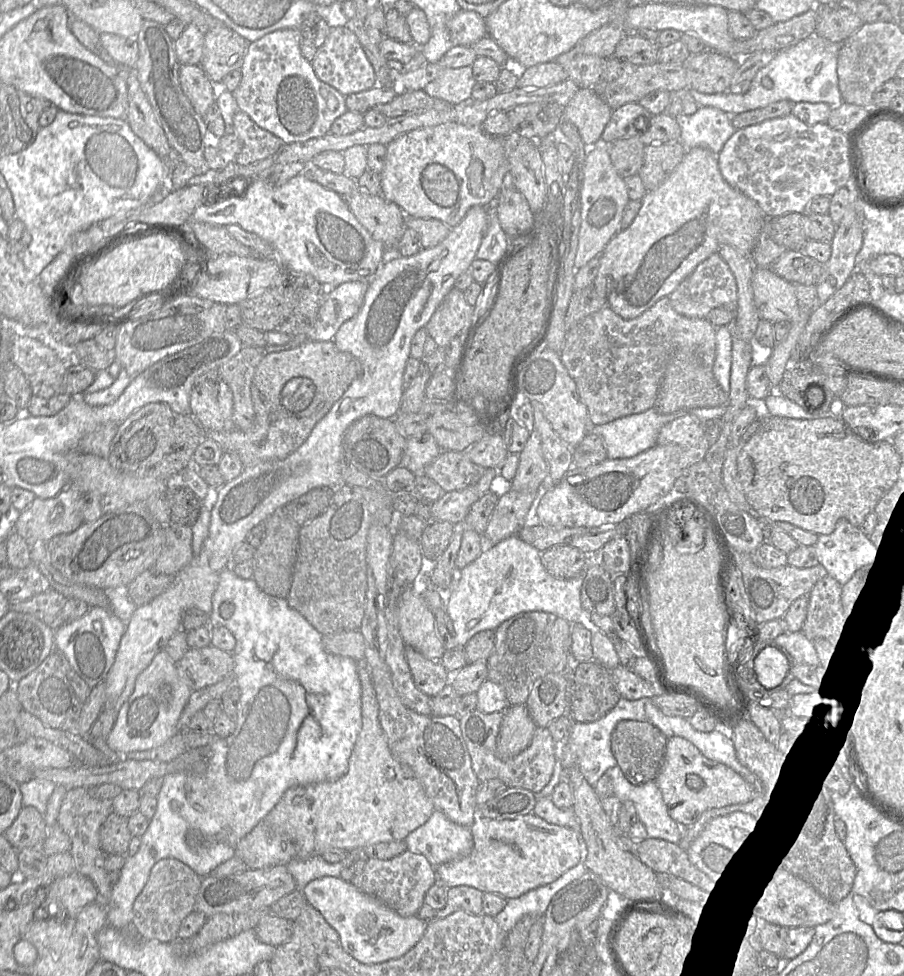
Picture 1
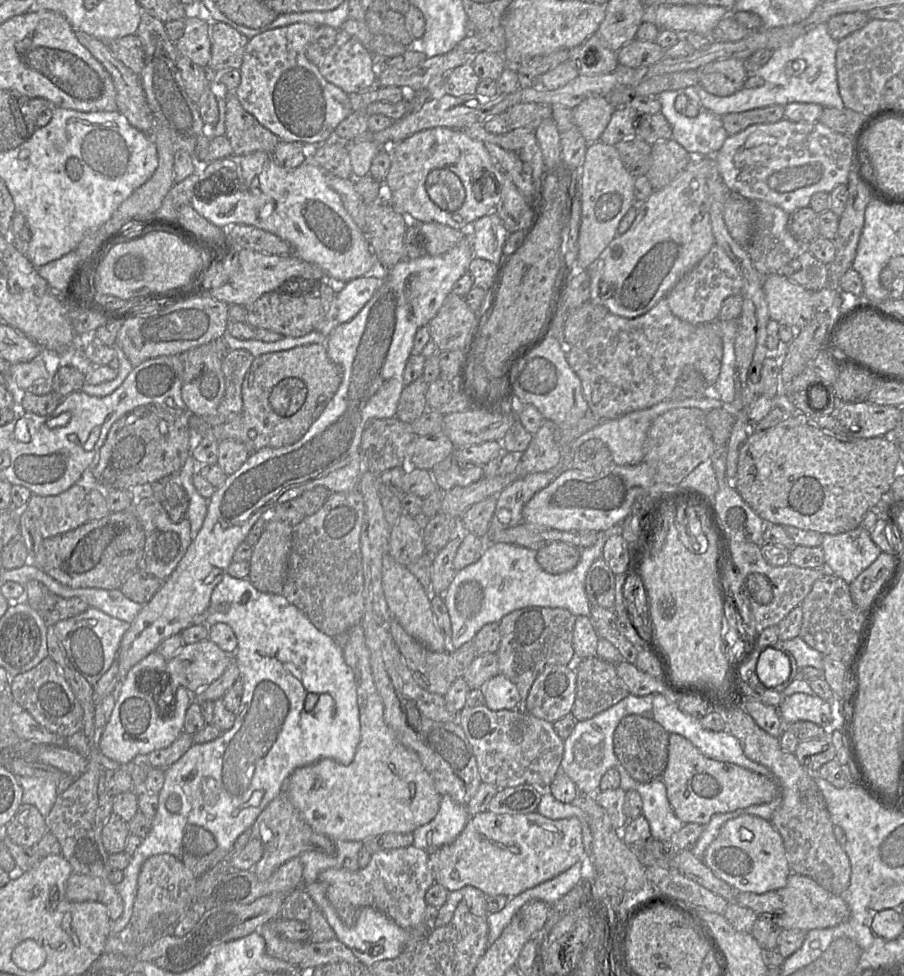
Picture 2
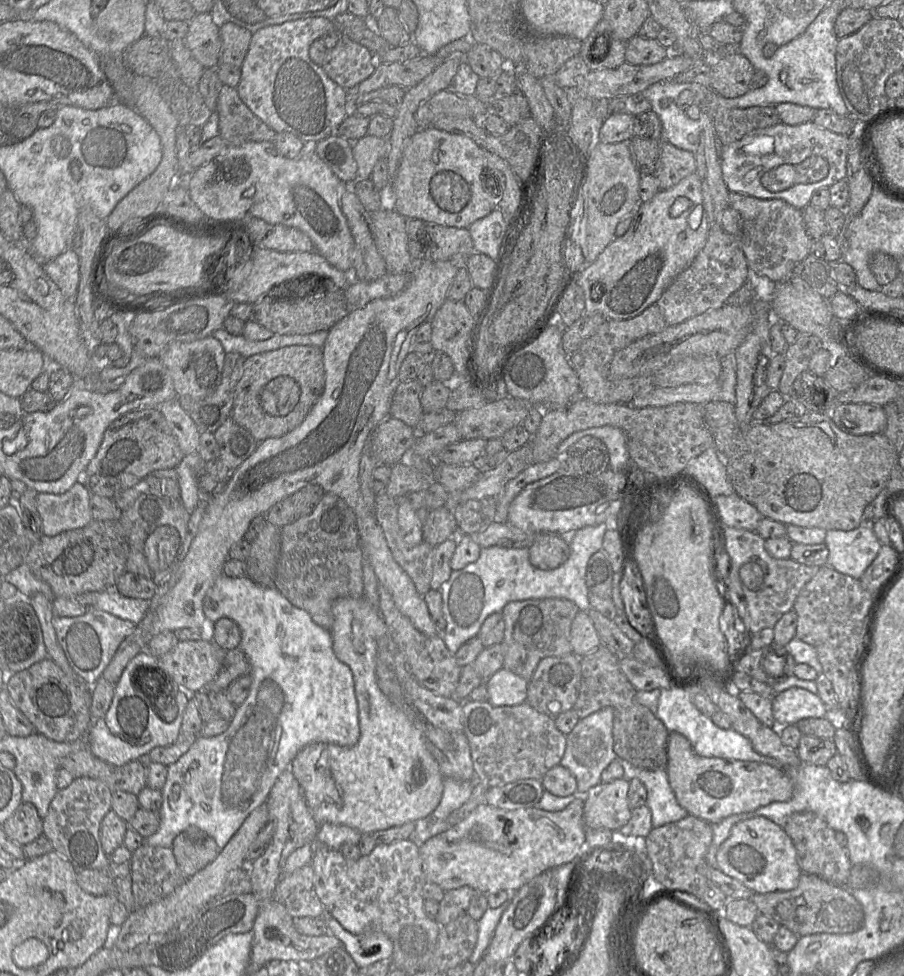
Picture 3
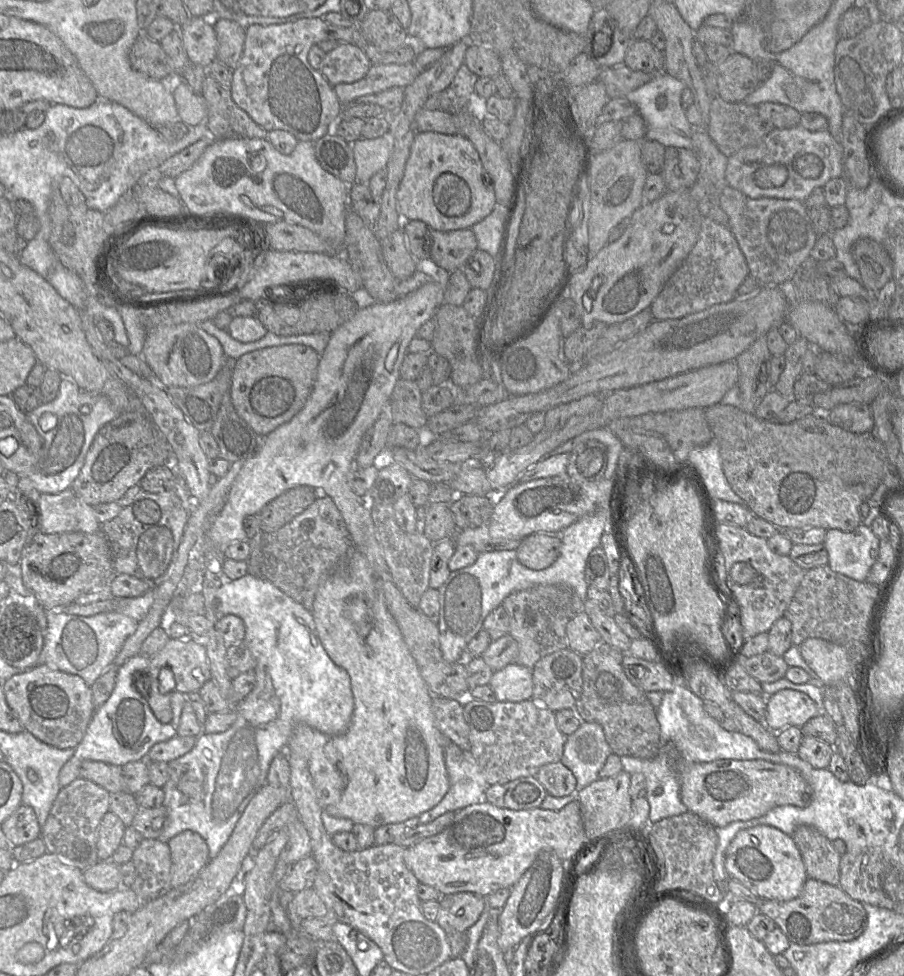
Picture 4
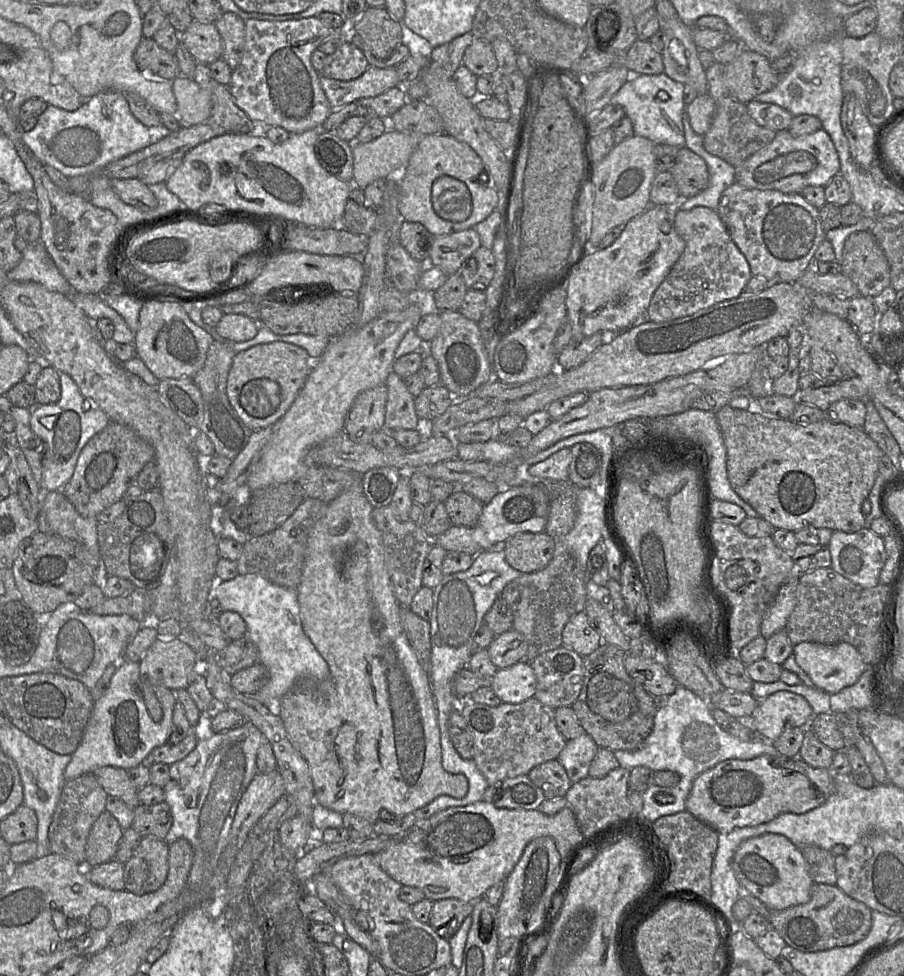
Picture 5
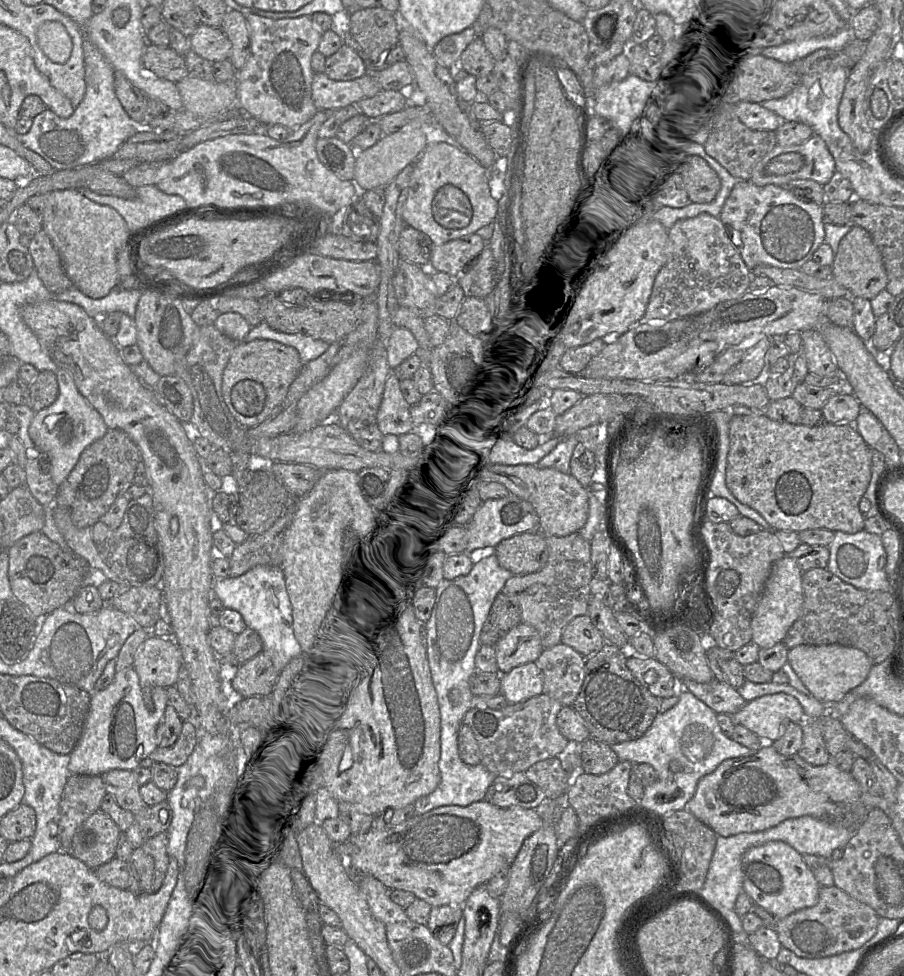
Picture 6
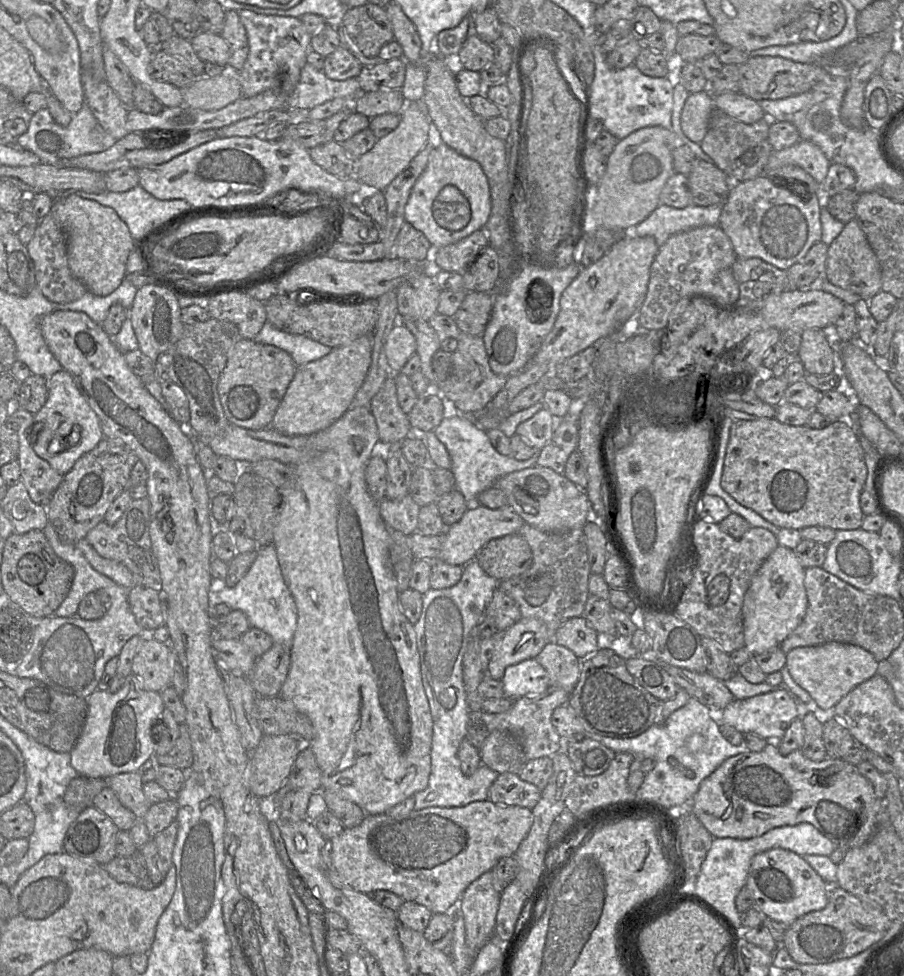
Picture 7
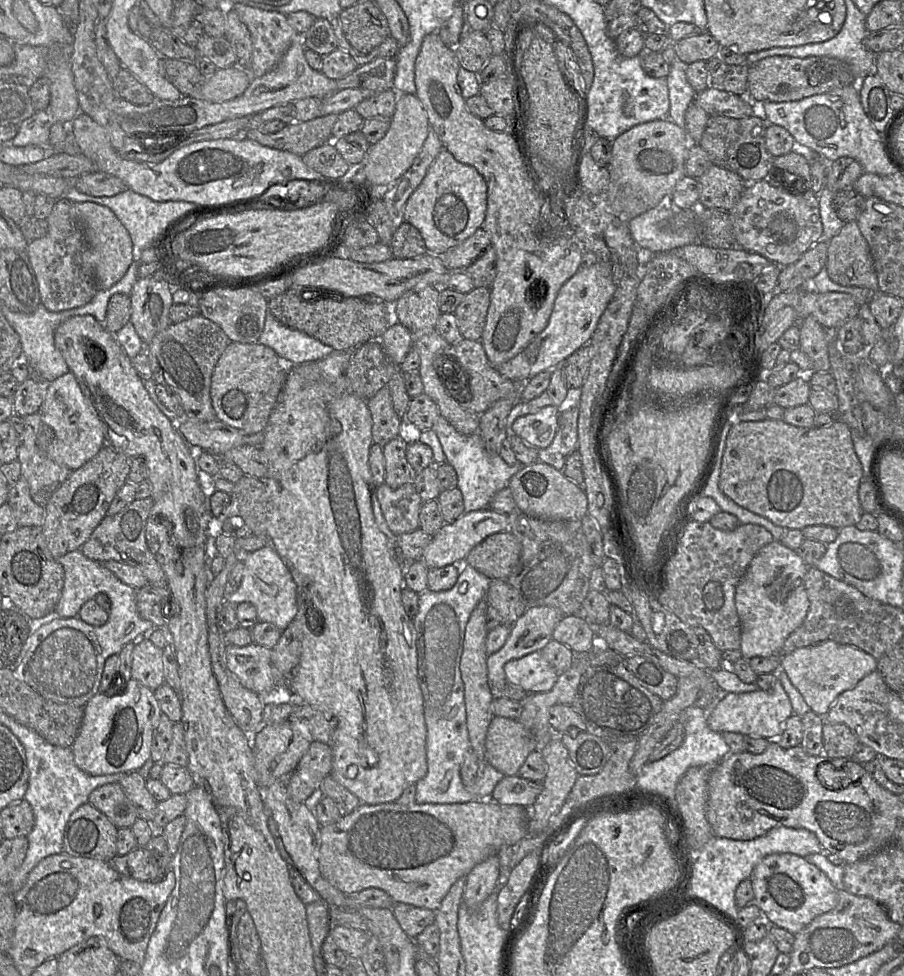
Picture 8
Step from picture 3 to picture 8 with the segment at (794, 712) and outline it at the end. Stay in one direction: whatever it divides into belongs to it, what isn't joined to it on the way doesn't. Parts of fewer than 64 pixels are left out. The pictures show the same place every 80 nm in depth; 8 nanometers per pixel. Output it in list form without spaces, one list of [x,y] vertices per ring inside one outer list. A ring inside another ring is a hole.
[[[778,679],[774,687],[769,690],[723,694],[722,699],[706,712],[708,726],[715,732],[734,732],[744,736],[763,737],[770,743],[777,743],[777,738],[785,730],[787,720],[794,714],[789,696]]]

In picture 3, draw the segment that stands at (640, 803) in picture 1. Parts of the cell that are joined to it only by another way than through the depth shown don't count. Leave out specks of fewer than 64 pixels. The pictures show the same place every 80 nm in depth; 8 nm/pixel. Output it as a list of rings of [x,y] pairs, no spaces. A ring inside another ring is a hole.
[[[617,756],[624,769],[624,778],[632,780],[638,778],[647,789],[646,805],[651,810],[652,826],[676,822],[686,817],[688,812],[678,803],[674,791],[669,783],[666,770],[643,770]]]

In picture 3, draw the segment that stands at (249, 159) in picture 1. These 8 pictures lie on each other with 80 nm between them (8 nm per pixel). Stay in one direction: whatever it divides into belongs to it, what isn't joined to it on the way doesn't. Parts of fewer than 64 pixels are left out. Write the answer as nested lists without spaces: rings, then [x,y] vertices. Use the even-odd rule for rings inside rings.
[[[222,85],[216,103],[219,136],[228,146],[247,142],[273,142],[276,132],[241,101],[237,89]]]

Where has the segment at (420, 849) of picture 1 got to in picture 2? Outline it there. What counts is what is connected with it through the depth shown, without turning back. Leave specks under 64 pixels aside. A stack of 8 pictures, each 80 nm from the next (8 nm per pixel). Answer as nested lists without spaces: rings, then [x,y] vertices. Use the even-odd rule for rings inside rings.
[[[449,795],[442,796],[436,816],[412,832],[412,845],[430,854],[454,842],[471,818],[466,806]]]

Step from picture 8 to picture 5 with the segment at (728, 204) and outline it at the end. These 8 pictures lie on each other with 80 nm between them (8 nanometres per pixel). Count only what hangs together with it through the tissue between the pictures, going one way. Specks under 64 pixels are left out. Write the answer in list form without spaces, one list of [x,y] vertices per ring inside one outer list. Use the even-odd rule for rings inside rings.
[[[683,146],[679,148],[676,163],[670,169],[681,199],[693,197],[709,184],[709,171],[705,161]]]

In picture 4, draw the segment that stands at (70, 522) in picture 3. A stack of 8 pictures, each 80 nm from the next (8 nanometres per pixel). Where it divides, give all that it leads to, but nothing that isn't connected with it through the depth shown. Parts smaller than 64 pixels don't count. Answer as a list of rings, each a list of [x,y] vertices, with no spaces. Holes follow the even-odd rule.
[[[71,488],[39,498],[40,529],[44,534],[96,533],[100,524],[93,507],[81,501]]]

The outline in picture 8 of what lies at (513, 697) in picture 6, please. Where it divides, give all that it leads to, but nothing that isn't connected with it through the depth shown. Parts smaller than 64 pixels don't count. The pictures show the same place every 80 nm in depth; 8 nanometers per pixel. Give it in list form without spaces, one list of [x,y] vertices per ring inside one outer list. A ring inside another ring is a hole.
[[[539,651],[507,662],[504,671],[508,683],[527,693],[550,691],[559,676]]]

